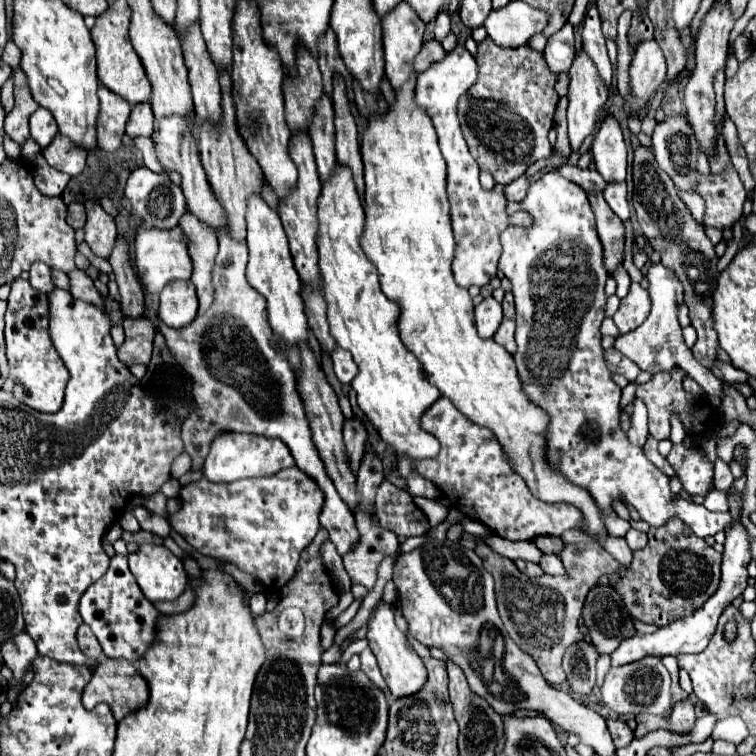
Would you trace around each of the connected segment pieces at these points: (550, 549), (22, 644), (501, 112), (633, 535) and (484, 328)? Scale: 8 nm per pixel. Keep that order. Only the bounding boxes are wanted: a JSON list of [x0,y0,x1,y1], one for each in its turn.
[[533,536,563,554],[1,630,37,680],[457,38,559,186],[625,528,647,550],[475,298,503,338]]

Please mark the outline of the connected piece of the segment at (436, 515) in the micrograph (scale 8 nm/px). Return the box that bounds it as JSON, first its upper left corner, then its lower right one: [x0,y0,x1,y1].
[413,496,451,528]

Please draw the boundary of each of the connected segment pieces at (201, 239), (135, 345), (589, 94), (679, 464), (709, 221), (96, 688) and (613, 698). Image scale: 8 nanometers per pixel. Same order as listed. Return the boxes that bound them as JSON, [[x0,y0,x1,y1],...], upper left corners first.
[[179,212,217,312],[117,316,155,366],[567,50,607,150],[667,444,713,496],[695,168,747,230],[83,658,149,722],[601,656,671,716]]

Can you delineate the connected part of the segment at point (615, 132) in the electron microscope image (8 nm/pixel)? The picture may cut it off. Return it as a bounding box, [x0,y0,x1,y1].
[593,114,627,180]

